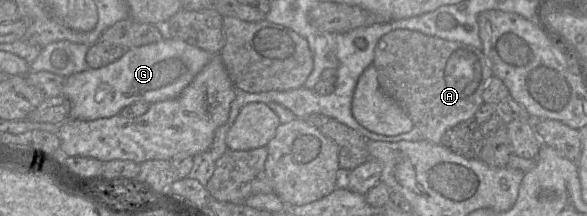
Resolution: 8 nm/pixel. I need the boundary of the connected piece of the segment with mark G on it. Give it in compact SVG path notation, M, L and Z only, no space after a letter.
M165 36L161 40L128 49L118 60L98 69L87 69L66 78L62 94L71 103L69 119L92 121L118 115L126 106L135 102L145 102L149 105L178 96L195 76L217 54L211 54L203 49L192 46L183 40Z

